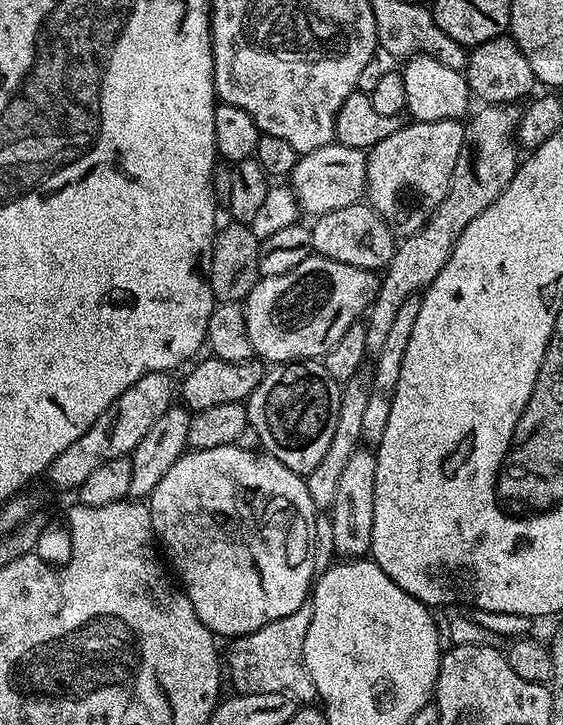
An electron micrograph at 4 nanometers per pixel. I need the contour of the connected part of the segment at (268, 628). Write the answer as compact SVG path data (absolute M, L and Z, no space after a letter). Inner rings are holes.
M305 602L294 614L286 614L286 618L278 618L274 622L266 622L258 630L254 630L245 636L235 637L226 652L226 672L232 675L232 684L237 693L246 694L270 694L271 692L287 693L288 688L296 684L296 679L302 676L302 661L304 658L304 643L306 642L306 630L310 630L311 603Z

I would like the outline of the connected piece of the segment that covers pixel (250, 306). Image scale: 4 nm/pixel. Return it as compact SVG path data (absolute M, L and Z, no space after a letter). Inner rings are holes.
M315 254L308 256L294 270L286 270L286 274L277 276L261 276L250 294L242 302L246 334L253 353L261 361L269 360L269 365L299 362L305 358L320 358L350 325L357 323L367 313L372 299L376 297L378 276L375 271L346 266L342 262L334 262L325 256Z

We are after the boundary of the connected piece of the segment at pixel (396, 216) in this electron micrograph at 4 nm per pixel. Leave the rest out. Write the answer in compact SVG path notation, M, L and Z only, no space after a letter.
M460 120L408 122L378 146L367 149L366 200L397 237L412 236L446 198L458 154L462 154L464 124Z

